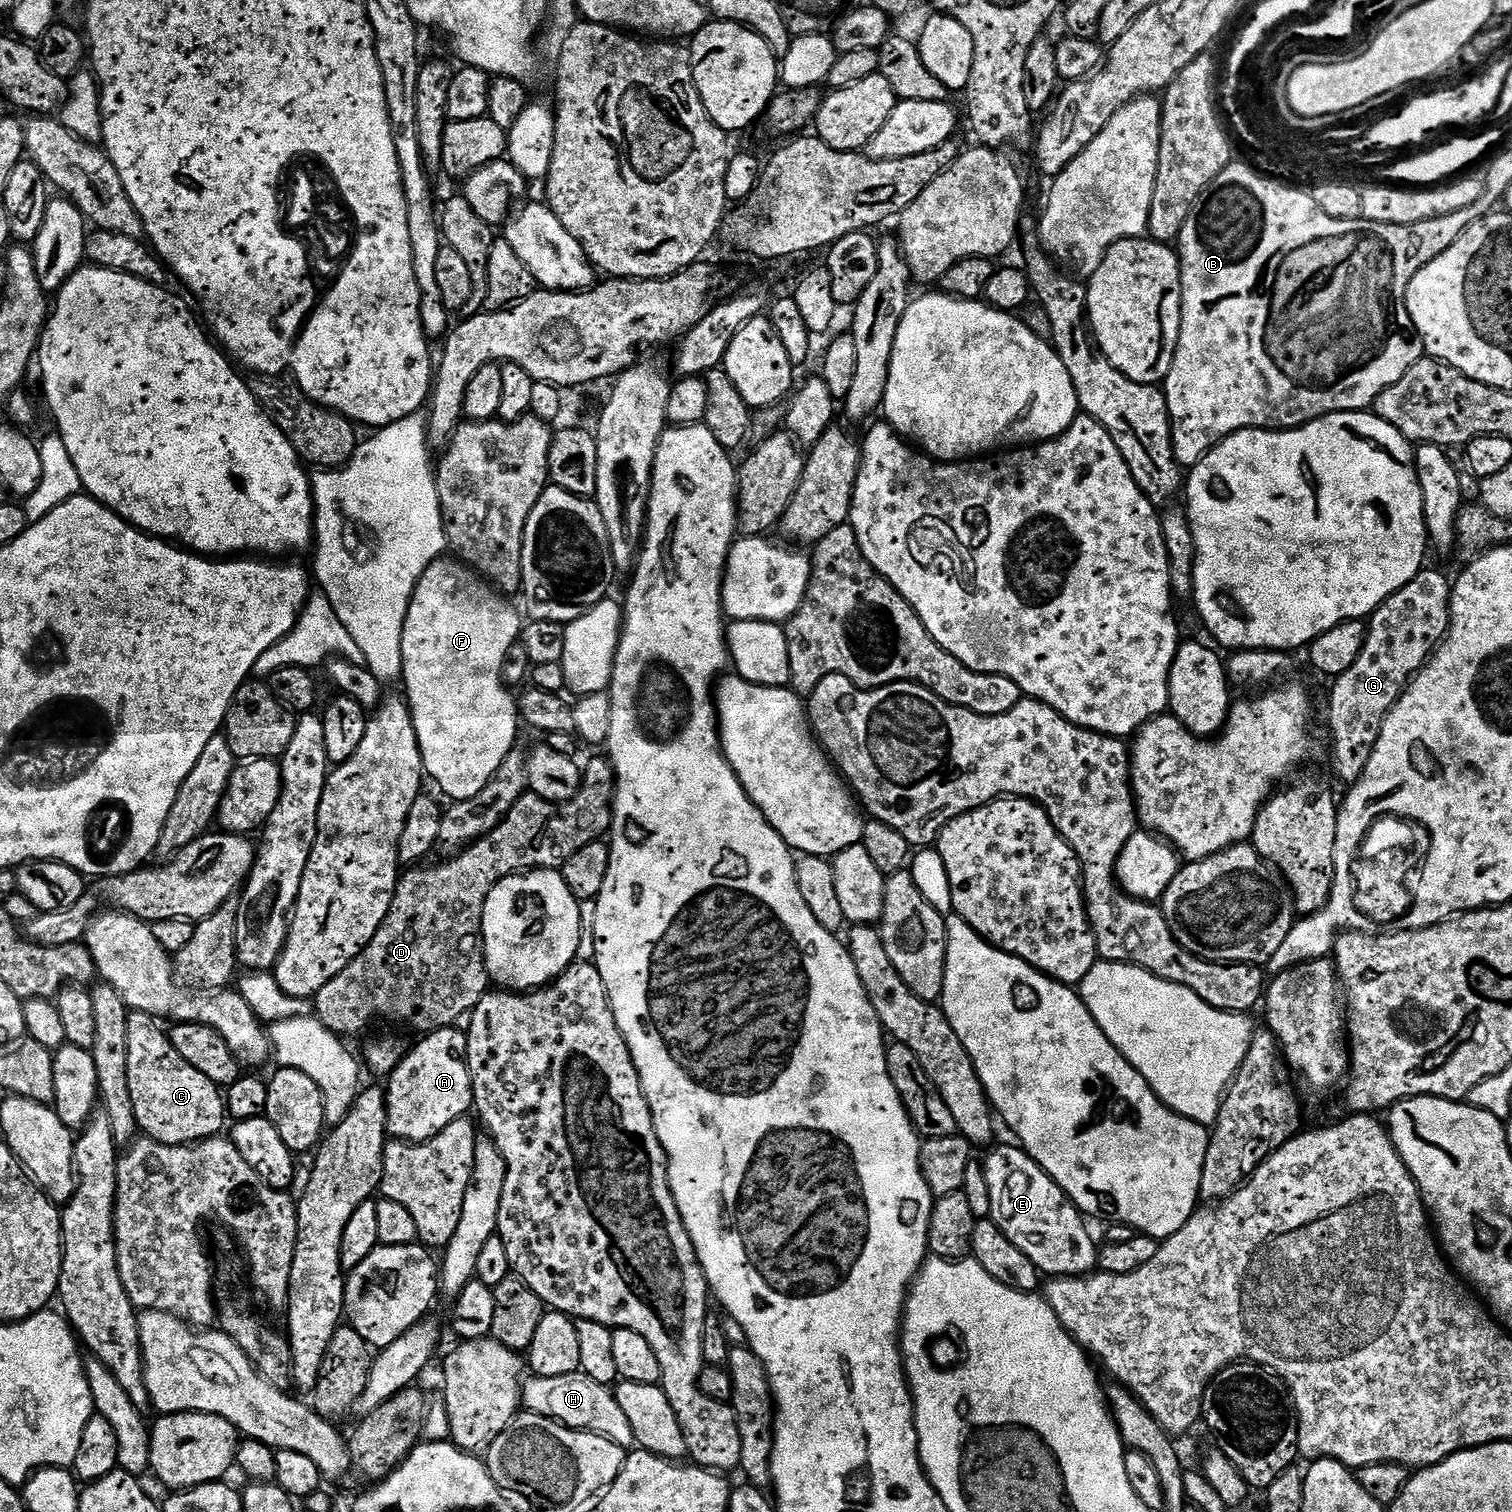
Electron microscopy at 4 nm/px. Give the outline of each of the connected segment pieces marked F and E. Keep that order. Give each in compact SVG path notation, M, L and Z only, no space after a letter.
M441 558L434 561L422 574L418 586L412 595L412 601L406 614L406 622L402 630L402 662L404 663L404 675L402 677L403 691L406 693L408 709L412 712L414 730L418 734L419 750L423 758L425 773L438 784L439 788L451 801L466 801L480 793L485 788L486 782L498 770L502 762L508 756L510 750L517 745L518 733L522 728L522 721L518 711L518 700L511 696L509 685L503 678L504 663L506 662L506 650L518 643L522 636L522 616L512 604L507 604L505 597L491 584L485 582L473 569L457 562L455 559Z
M1008 1144L995 1148L982 1160L986 1186L990 1186L991 1220L1045 1277L1091 1273L1098 1264L1098 1244L1092 1241L1080 1209L1023 1148Z

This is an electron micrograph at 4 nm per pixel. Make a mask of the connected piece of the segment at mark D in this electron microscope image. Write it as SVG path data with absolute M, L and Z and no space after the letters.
M603 755L600 756L594 757L588 765L586 763L583 765L578 794L574 798L570 798L565 804L555 804L549 800L543 800L540 796L525 794L522 798L518 798L518 802L514 802L514 806L506 814L504 821L494 830L490 830L490 834L486 834L482 839L469 844L467 848L449 855L452 856L449 860L444 860L441 864L434 865L433 868L416 866L411 870L405 871L397 883L396 893L392 899L390 910L386 914L382 926L378 926L374 938L370 938L368 945L341 972L334 978L330 978L330 982L326 982L326 986L322 986L322 990L316 992L314 997L314 1015L316 1019L322 1021L331 1032L341 1038L349 1038L348 1036L356 1036L359 1032L366 1031L375 1020L389 1020L392 1024L405 1024L406 1027L420 1032L416 1034L427 1034L436 1032L440 1028L451 1028L457 1022L460 1022L456 1020L462 1019L461 1021L463 1021L490 988L488 967L484 965L484 945L482 943L484 907L486 906L486 898L490 894L490 890L494 890L494 886L500 880L505 880L506 877L514 876L521 872L538 868L563 869L566 858L570 858L570 854L574 854L577 850L582 850L582 846L590 846L590 842L607 837L608 827L612 824L612 811L614 811L612 793L616 790L616 771L612 768L611 760Z

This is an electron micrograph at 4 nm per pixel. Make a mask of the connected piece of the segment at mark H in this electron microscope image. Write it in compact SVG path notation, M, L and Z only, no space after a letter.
M585 1372L558 1374L558 1378L529 1375L522 1384L522 1404L527 1411L542 1418L550 1418L567 1428L610 1438L610 1442L625 1450L636 1444L634 1430L630 1430L626 1413L622 1411L622 1406L618 1406L615 1391L602 1382L594 1382L594 1378L590 1378Z

